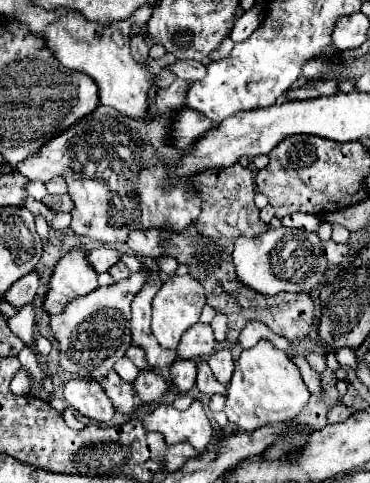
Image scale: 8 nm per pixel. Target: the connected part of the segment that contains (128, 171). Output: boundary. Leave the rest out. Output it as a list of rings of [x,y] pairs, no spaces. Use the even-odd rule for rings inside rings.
[[[177,78],[169,88],[159,90],[151,102],[151,110],[157,114],[151,122],[131,120],[109,106],[99,106],[79,124],[49,140],[39,156],[23,160],[19,172],[27,180],[45,182],[53,176],[65,178],[67,196],[73,200],[71,230],[79,236],[89,236],[103,244],[125,244],[133,230],[187,228],[201,212],[199,194],[191,190],[189,182],[161,188],[161,182],[167,180],[165,172],[181,156],[179,150],[167,144],[167,134],[175,110],[185,106],[187,88],[189,84]],[[125,198],[135,198],[137,202],[125,202]]]

